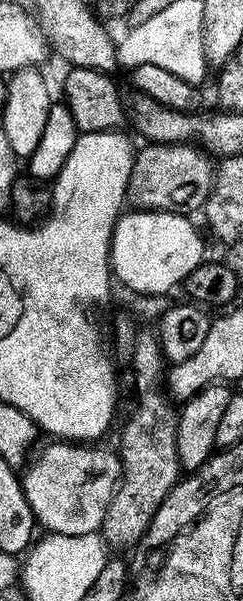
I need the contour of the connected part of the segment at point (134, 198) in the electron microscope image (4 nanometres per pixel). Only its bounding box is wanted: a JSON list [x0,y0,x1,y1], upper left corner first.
[127,143,214,212]

